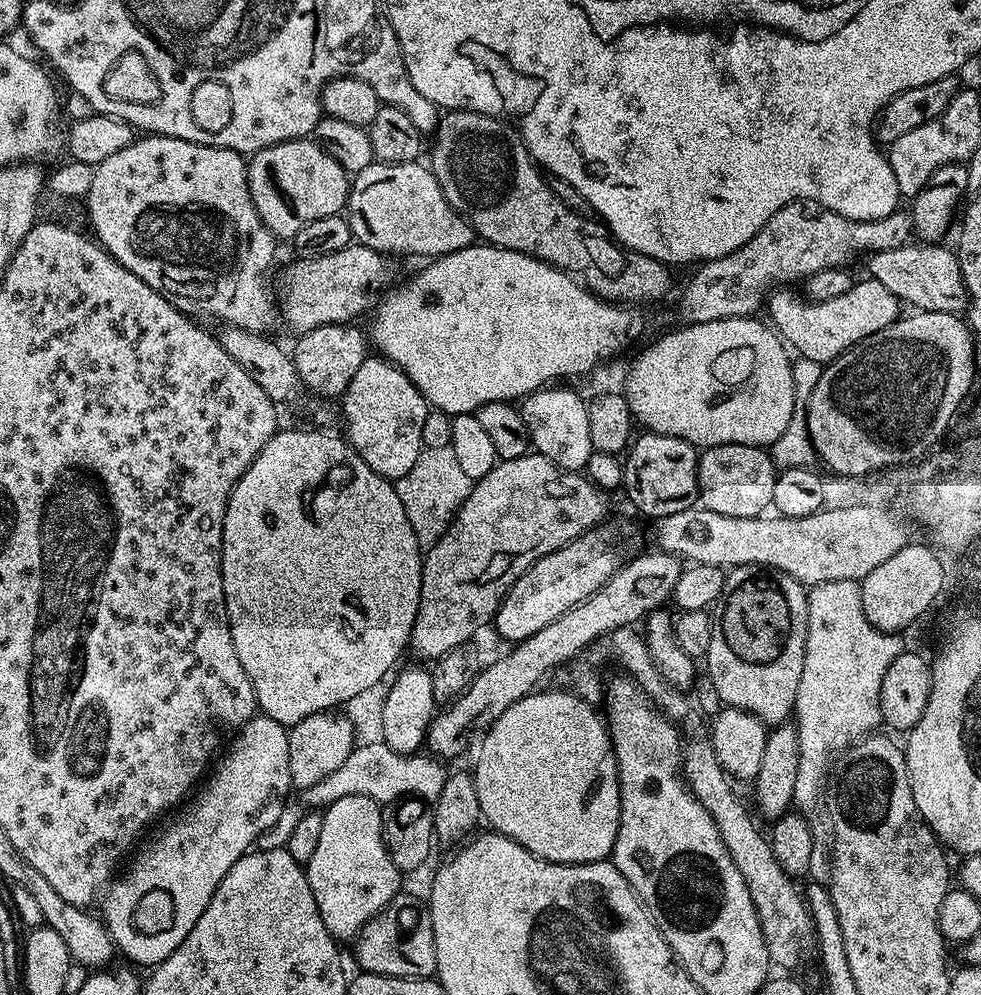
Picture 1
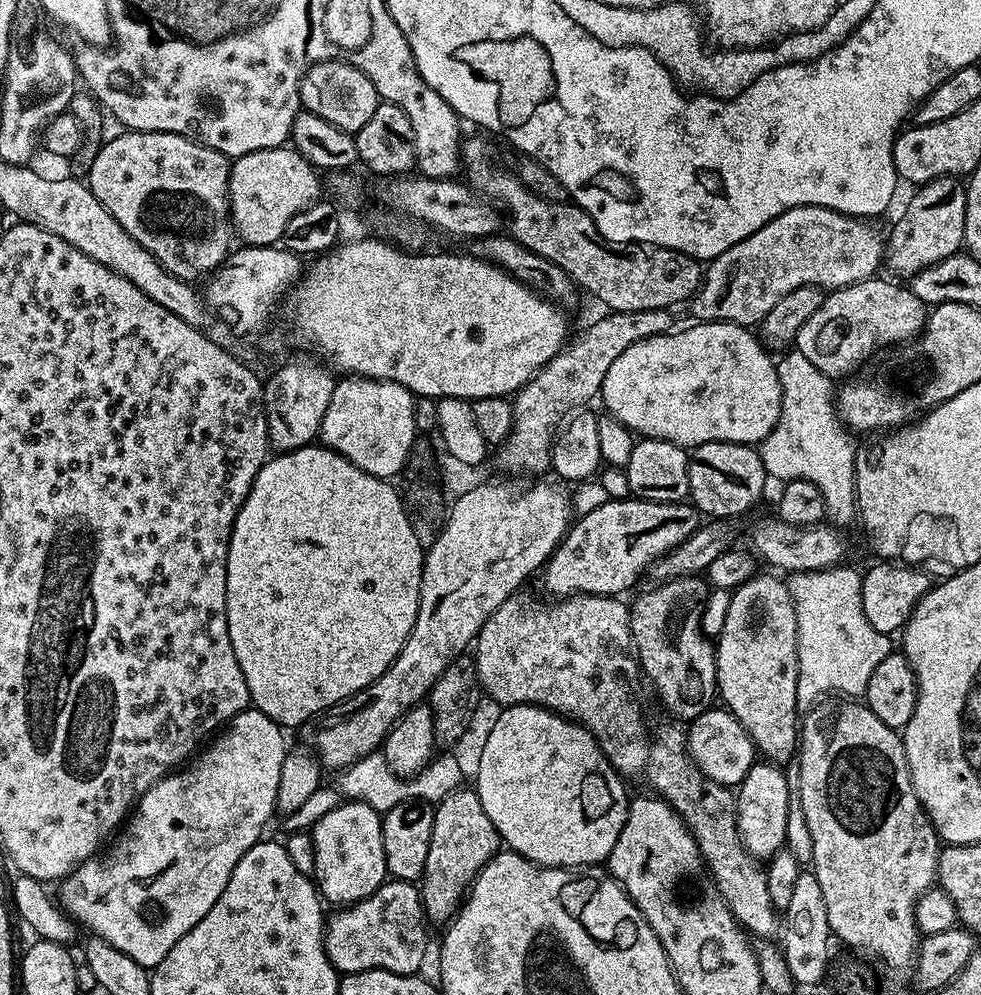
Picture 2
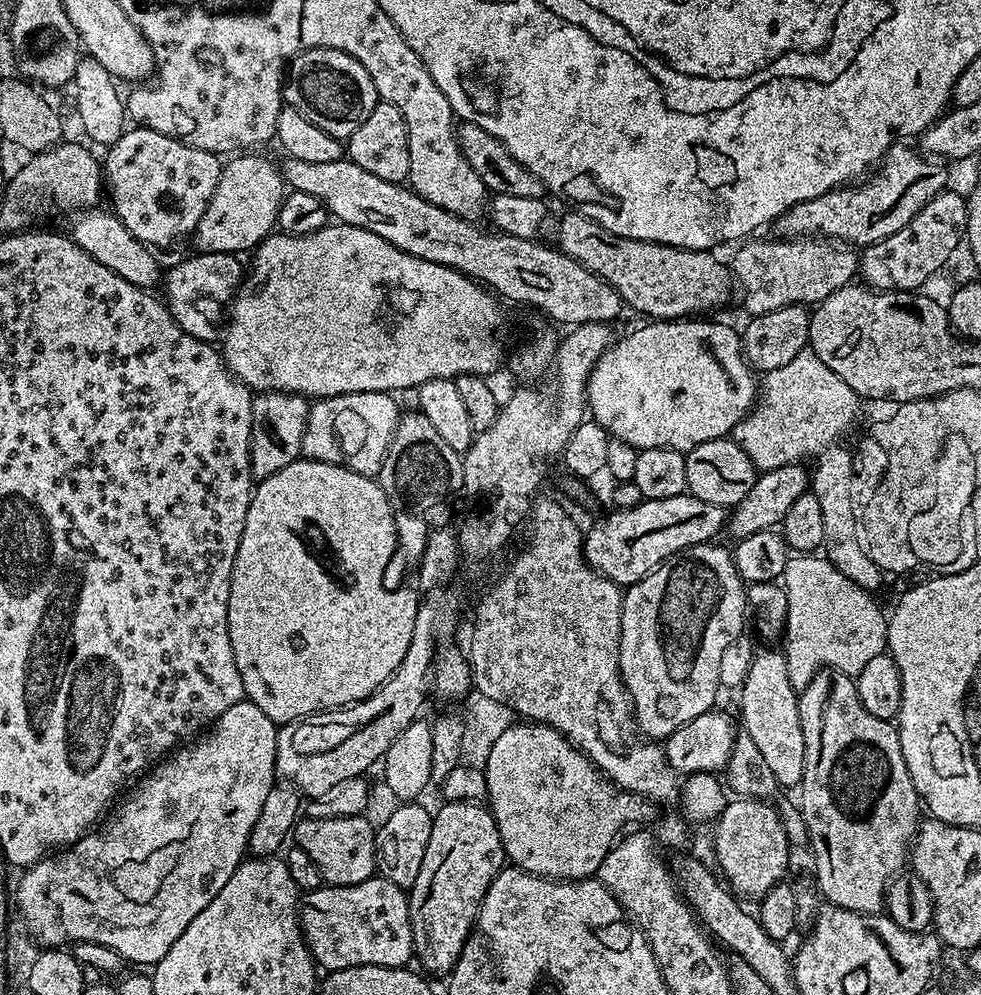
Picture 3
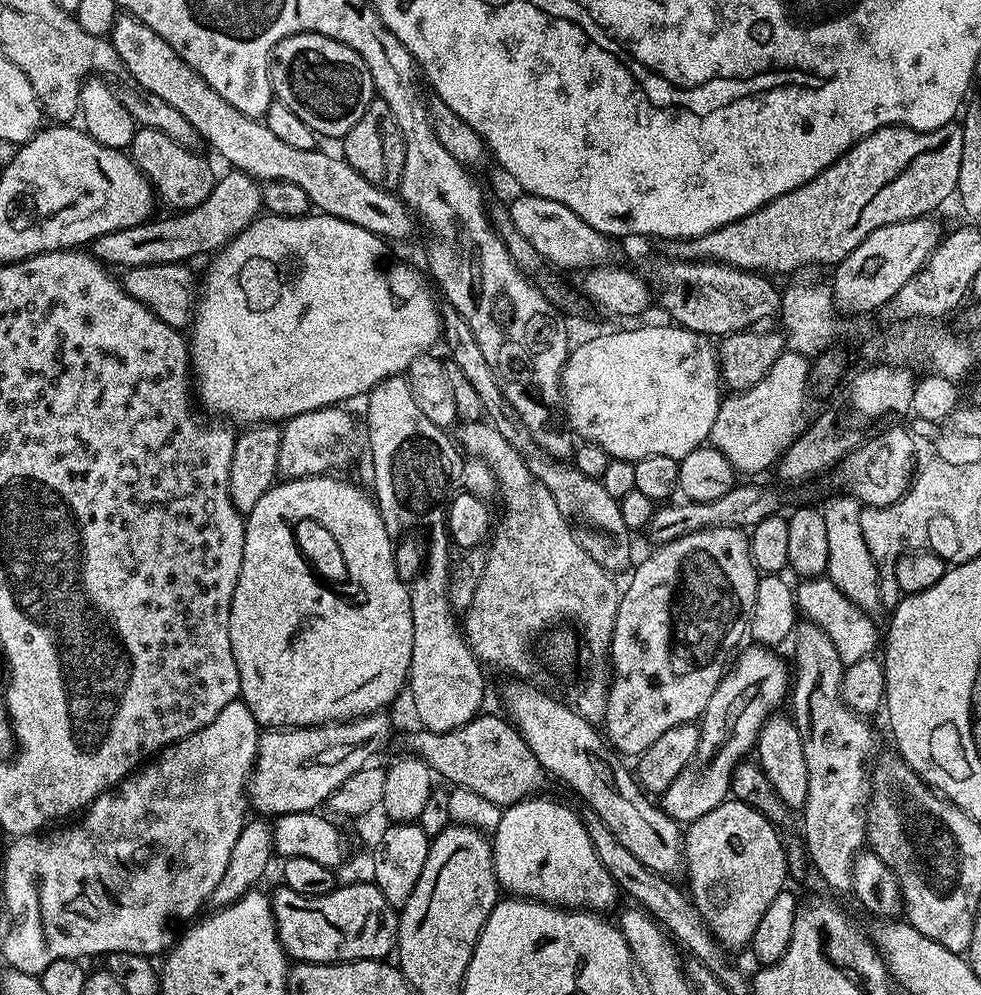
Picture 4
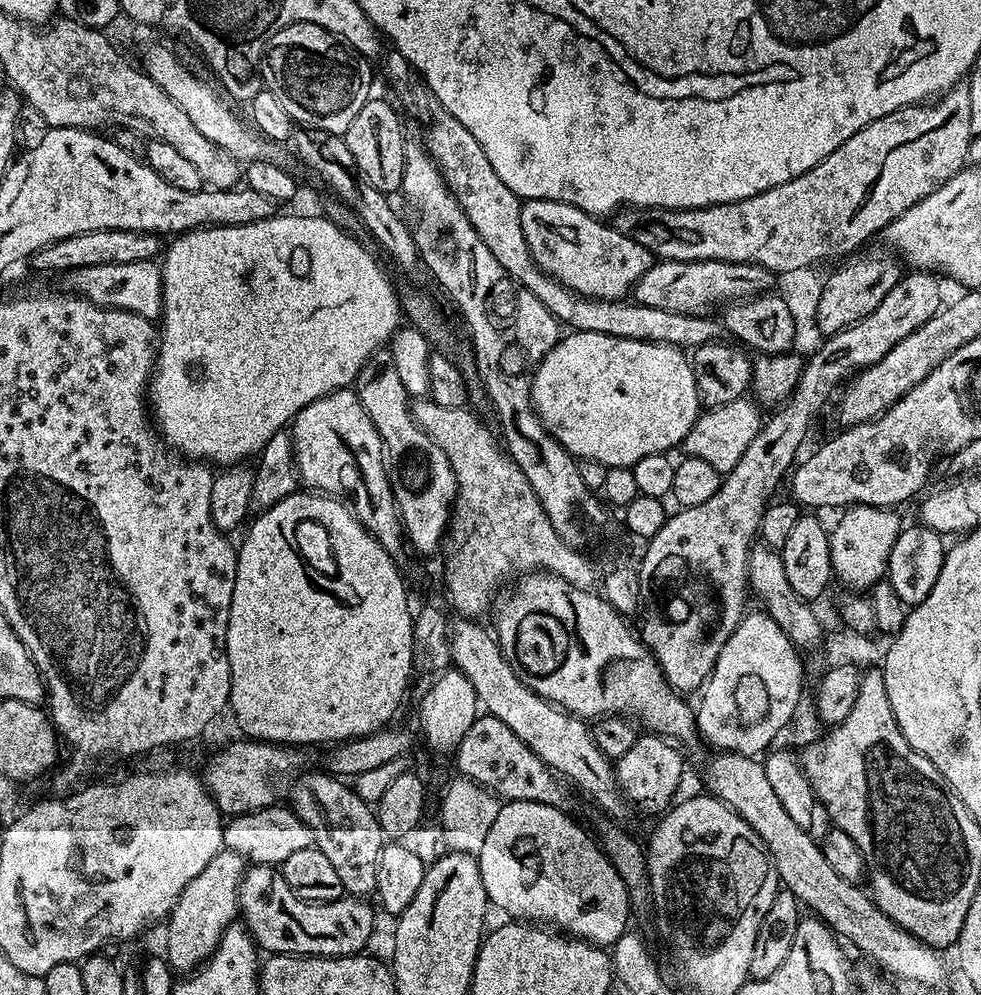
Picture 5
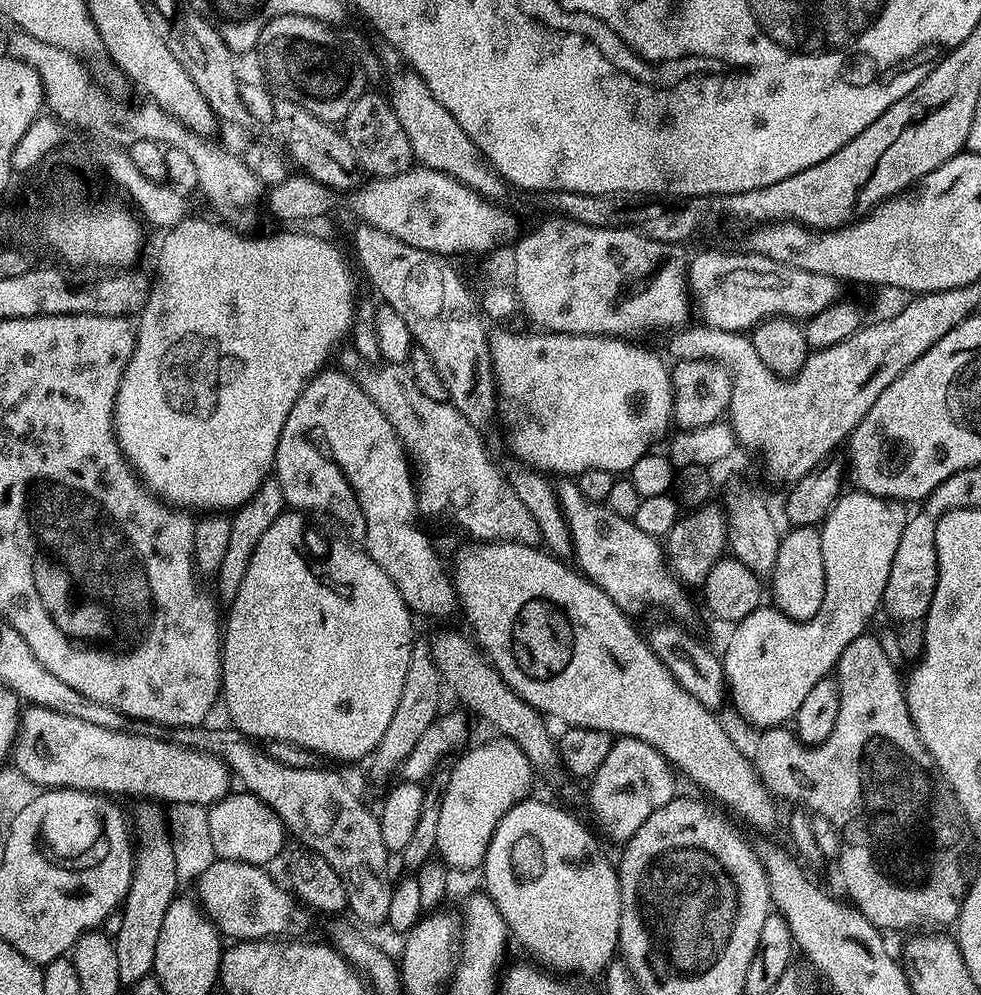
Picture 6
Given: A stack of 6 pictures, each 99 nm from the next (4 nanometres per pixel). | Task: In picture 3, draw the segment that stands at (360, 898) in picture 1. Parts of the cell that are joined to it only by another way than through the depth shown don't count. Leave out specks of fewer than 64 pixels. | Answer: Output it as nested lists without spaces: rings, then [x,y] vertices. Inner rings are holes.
[[[364,816],[350,818],[301,818],[294,829],[295,847],[310,854],[325,885],[354,886],[366,882],[376,872],[376,828]]]

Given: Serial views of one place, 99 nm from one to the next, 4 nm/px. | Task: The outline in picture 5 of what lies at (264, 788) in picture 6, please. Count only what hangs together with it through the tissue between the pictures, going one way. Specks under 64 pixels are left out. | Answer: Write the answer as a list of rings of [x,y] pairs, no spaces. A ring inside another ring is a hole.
[[[312,772],[309,776],[304,776],[301,780],[291,781],[292,789],[288,792],[287,803],[290,805],[296,817],[302,821],[310,830],[313,838],[313,845],[325,854],[337,871],[338,878],[341,879],[343,888],[347,895],[357,898],[366,898],[376,892],[378,862],[380,861],[381,850],[386,843],[386,837],[381,830],[380,823],[377,822],[376,813],[373,807],[358,795],[353,787],[348,787],[345,781],[334,777],[326,772]]]

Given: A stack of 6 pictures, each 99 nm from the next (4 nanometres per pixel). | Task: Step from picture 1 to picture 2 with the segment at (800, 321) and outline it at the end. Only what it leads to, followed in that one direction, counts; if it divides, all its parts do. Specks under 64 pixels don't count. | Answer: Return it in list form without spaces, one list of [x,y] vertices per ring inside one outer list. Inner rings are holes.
[[[880,279],[863,280],[845,288],[829,291],[822,306],[818,306],[815,314],[806,321],[806,326],[798,330],[794,341],[795,351],[810,358],[818,370],[824,371],[831,378],[844,378],[855,373],[865,362],[871,361],[881,350],[915,340],[924,328],[925,304],[913,294],[911,287],[904,285],[903,288],[900,284],[891,284],[888,280]]]

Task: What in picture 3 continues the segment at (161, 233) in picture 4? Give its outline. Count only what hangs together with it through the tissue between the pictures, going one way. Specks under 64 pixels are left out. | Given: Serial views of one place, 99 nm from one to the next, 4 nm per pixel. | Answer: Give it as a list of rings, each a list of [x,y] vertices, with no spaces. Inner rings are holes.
[[[236,154],[223,165],[218,186],[208,203],[206,214],[198,222],[194,233],[196,252],[251,253],[276,228],[278,210],[286,195],[284,174],[264,156]]]

